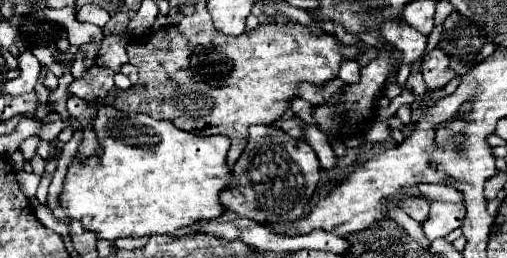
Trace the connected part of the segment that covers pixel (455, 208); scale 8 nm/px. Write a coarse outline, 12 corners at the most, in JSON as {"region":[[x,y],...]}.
{"region":[[433,202],[429,220],[423,222],[433,242],[461,228],[465,206]]}

